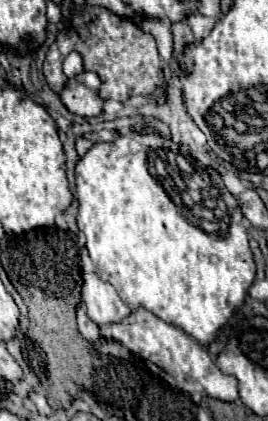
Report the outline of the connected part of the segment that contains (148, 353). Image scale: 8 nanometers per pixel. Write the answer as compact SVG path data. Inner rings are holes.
M142 306L132 310L132 314L126 316L126 320L118 324L98 326L98 330L106 340L116 340L124 344L132 354L146 360L146 366L150 368L152 374L166 380L170 386L178 390L206 392L208 396L226 402L234 402L238 398L238 380L234 380L234 376L224 374L212 362L208 352L194 338L190 338L182 328L156 318L152 312L148 312Z

